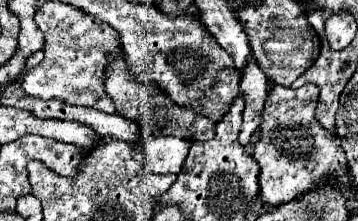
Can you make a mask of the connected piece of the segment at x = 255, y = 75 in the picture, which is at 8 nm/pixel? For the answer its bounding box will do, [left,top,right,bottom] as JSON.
[240,54,268,146]

